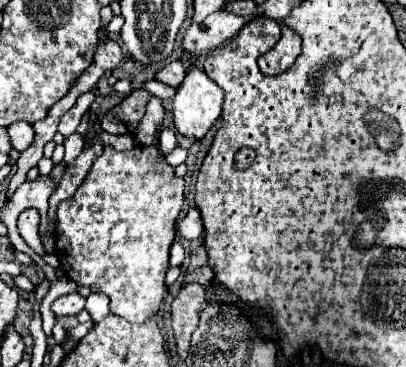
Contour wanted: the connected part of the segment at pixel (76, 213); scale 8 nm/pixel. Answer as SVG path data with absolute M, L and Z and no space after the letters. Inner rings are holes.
M159 142L119 152L105 146L103 154L95 158L87 178L75 194L57 206L55 222L55 256L61 262L65 276L79 286L89 286L91 292L101 292L111 300L111 312L141 324L155 316L165 294L165 272L169 268L169 246L175 238L175 220L183 206L183 178L175 176L173 166L159 150Z

